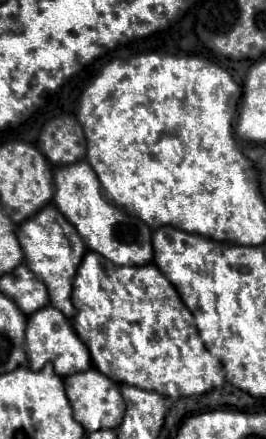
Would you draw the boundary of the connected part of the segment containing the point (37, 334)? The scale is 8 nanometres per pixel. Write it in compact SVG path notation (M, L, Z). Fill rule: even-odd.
M47 305L45 309L39 309L37 313L29 315L25 351L27 351L27 357L29 357L29 367L33 371L41 371L45 367L45 363L53 363L55 373L59 377L67 377L67 375L81 373L81 371L91 367L89 349L85 349L85 343L77 337L75 329L67 321L67 317L51 305Z

